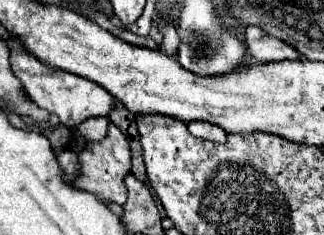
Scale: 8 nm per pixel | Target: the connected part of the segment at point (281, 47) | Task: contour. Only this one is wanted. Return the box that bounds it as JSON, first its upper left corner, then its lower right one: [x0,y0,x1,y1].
[245,25,303,62]

